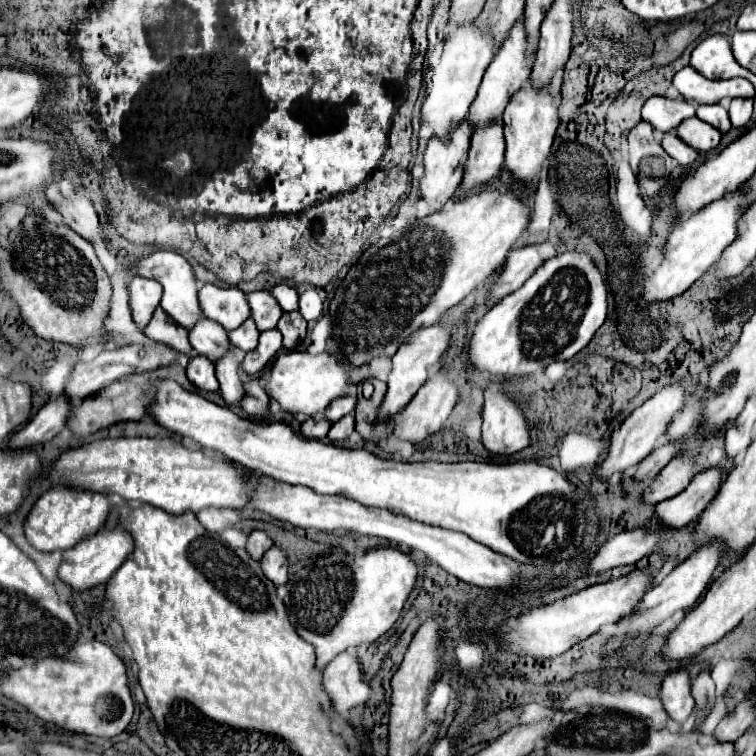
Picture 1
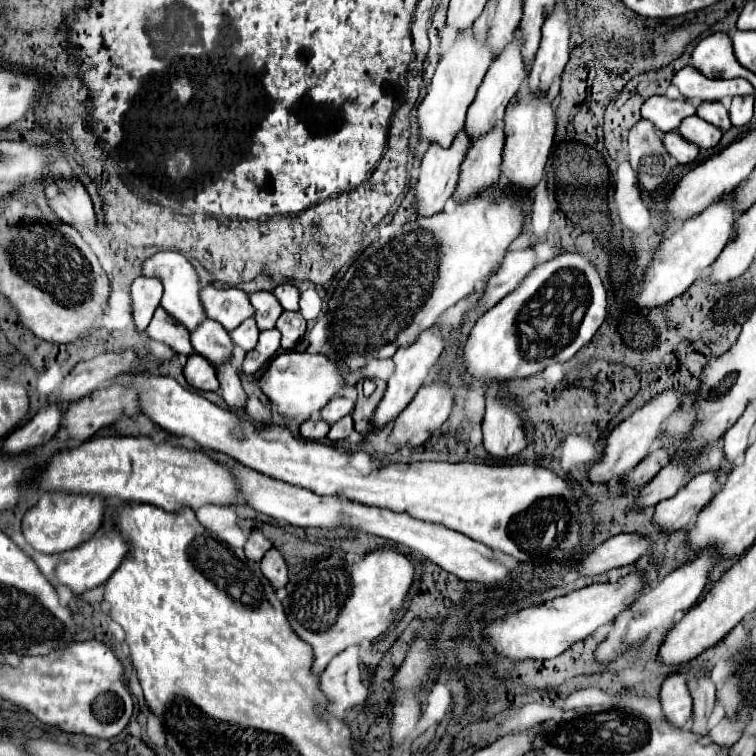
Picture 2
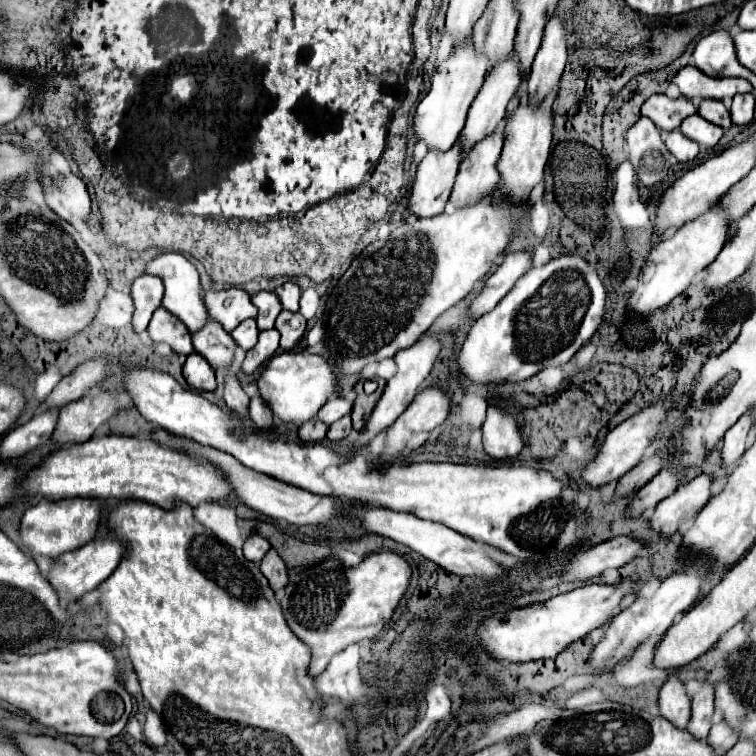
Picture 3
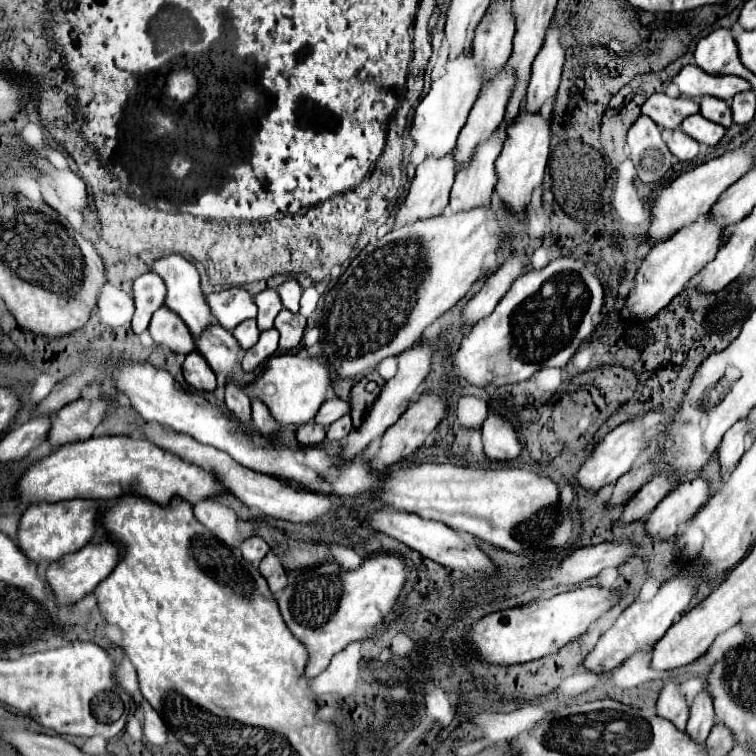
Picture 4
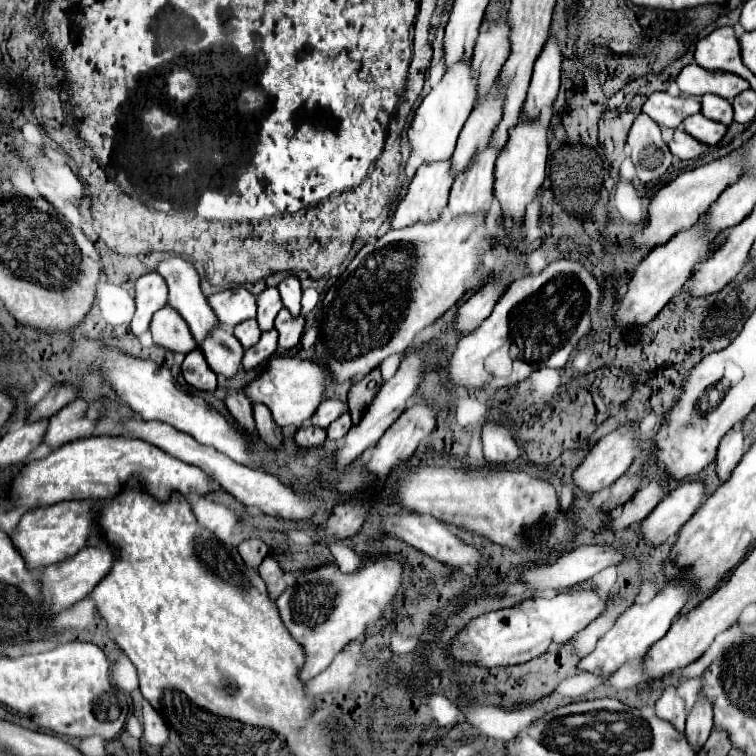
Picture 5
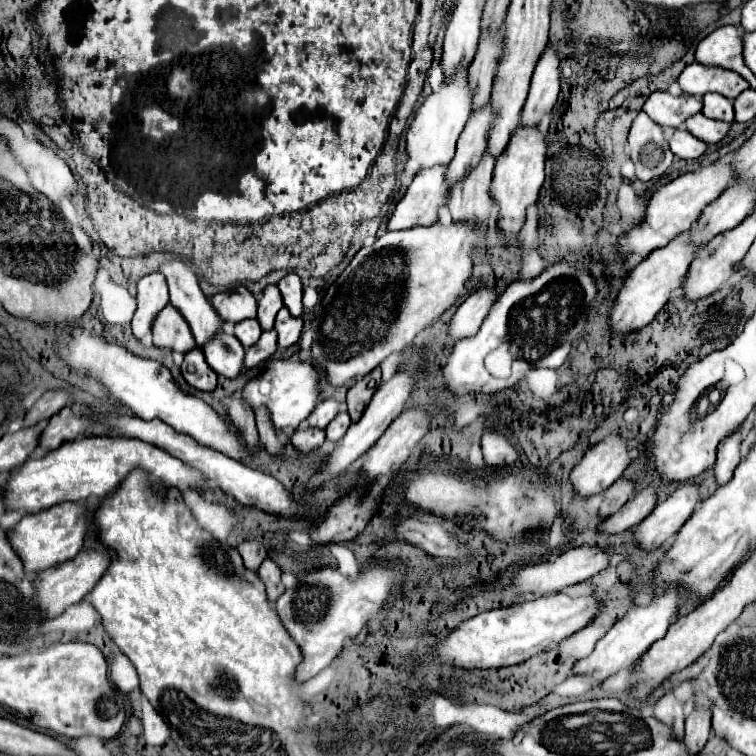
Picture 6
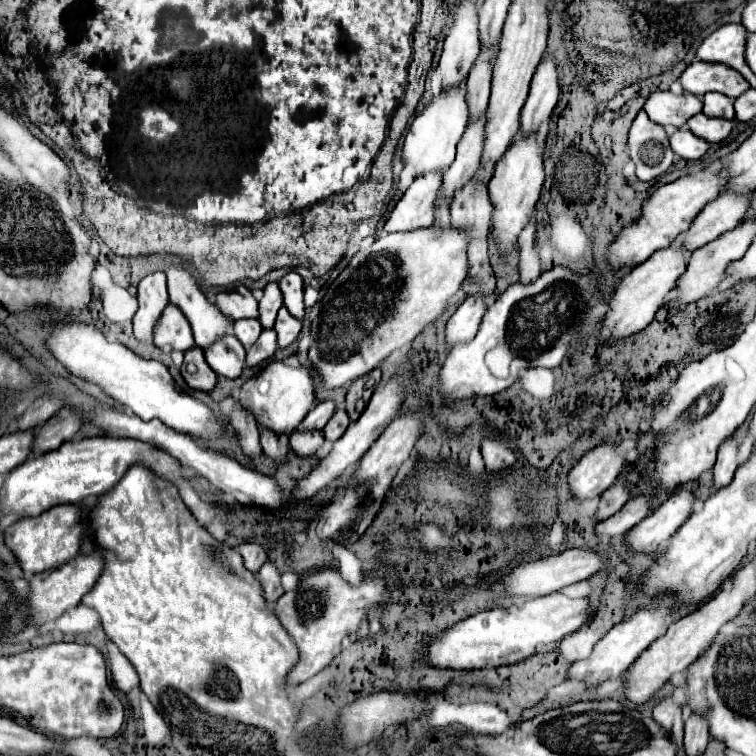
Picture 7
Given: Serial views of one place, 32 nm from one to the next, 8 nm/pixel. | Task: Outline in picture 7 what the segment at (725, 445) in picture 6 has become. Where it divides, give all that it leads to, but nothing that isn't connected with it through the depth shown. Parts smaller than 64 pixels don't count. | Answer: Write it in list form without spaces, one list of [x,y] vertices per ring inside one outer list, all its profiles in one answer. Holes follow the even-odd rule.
[[[728,438],[720,448],[718,448],[718,460],[714,464],[714,488],[720,490],[724,486],[728,486],[734,478],[734,472],[736,472],[736,454],[738,454],[738,448],[736,448],[736,442],[734,438]]]

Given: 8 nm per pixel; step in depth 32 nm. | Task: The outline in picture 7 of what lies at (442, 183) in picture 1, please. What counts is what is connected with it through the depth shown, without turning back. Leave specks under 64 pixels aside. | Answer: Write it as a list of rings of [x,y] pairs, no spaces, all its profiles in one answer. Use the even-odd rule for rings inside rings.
[[[428,172],[416,178],[394,206],[390,218],[384,224],[384,232],[410,232],[416,228],[430,228],[434,222],[434,204],[440,186],[440,172]]]

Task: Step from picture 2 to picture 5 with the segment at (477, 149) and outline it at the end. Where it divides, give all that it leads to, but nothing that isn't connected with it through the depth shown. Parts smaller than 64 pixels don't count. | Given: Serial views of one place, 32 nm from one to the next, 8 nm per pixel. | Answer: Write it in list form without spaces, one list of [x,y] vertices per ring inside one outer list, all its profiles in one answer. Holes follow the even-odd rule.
[[[488,144],[478,160],[460,176],[456,176],[454,186],[450,190],[448,208],[452,216],[482,212],[488,214],[492,206],[492,184],[494,184],[494,162],[498,150]]]

